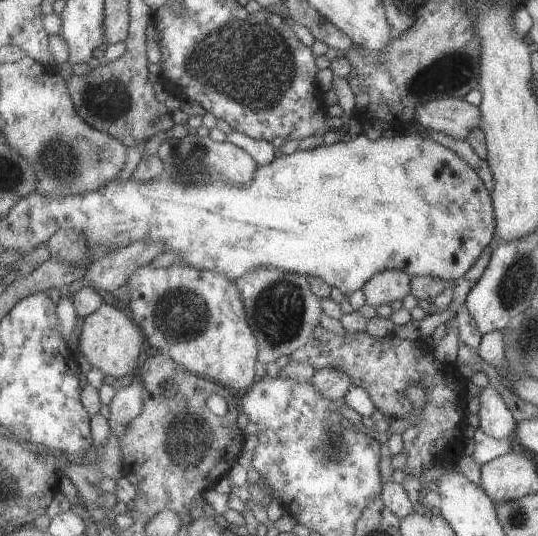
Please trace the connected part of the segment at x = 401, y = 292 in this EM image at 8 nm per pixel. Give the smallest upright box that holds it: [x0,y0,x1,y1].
[362,270,411,308]

